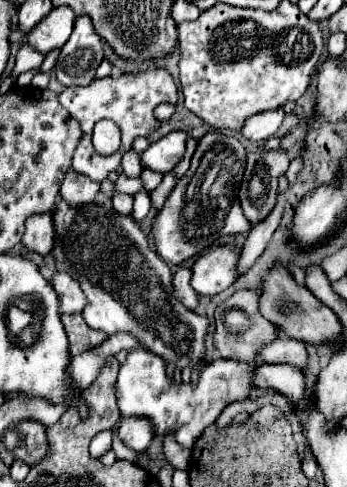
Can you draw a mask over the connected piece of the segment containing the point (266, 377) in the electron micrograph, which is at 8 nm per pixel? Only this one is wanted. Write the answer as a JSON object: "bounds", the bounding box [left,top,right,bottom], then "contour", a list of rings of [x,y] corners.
{"bounds":[252,363,306,413],"contour":[[[256,363],[252,381],[256,389],[274,389],[294,399],[298,403],[298,413],[302,413],[306,403],[306,387],[304,387],[304,375],[298,367]]]}

